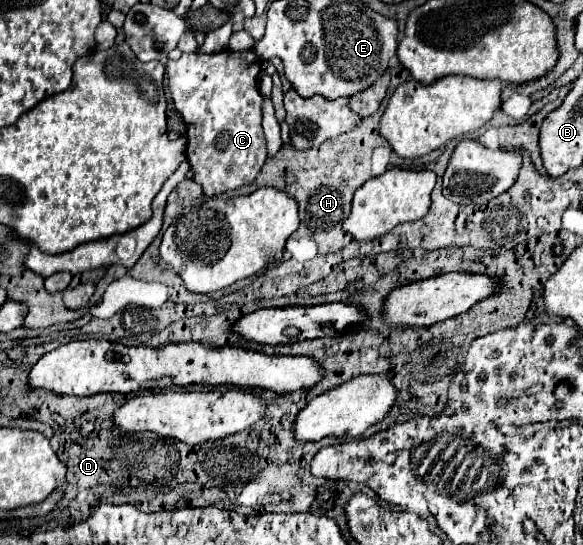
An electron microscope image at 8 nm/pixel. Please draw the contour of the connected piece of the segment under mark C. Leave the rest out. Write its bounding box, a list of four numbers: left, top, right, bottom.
[167,51,267,197]

